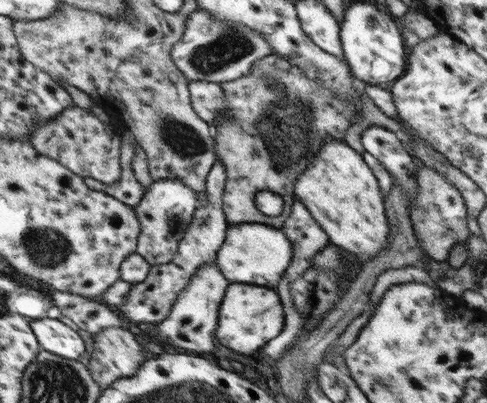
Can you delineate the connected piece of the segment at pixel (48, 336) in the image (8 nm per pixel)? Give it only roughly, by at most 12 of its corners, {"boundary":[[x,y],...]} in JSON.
{"boundary":[[59,319],[34,321],[43,350],[74,360],[87,342]]}

